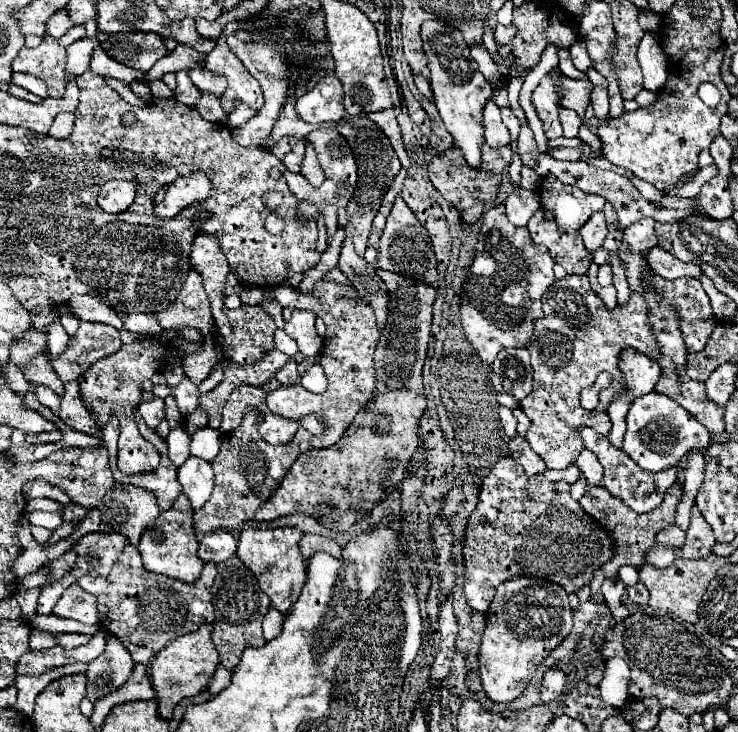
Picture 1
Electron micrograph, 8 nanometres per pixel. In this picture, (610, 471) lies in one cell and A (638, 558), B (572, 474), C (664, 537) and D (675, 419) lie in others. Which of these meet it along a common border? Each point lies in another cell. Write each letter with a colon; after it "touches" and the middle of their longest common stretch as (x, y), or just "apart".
A: touches (646, 512)
B: apart
C: apart
D: touches (645, 469)

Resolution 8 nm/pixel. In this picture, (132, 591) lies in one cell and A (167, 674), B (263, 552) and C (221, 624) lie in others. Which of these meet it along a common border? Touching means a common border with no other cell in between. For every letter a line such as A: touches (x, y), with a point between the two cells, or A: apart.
A: touches (176, 638)
B: apart
C: touches (211, 594)

